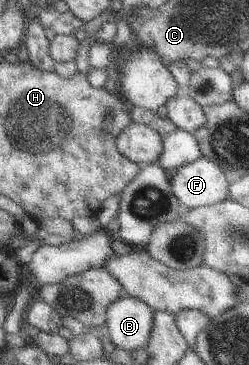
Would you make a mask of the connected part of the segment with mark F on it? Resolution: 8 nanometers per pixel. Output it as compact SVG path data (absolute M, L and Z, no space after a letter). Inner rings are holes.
M201 157L180 167L171 183L171 191L183 210L212 206L230 197L230 180L226 173Z

